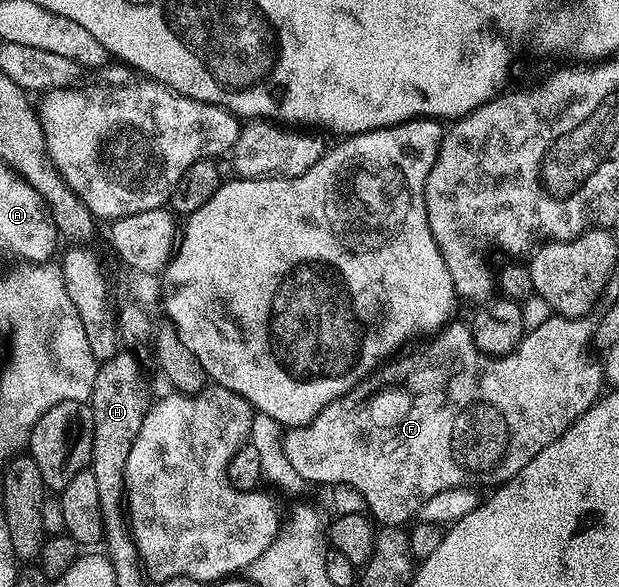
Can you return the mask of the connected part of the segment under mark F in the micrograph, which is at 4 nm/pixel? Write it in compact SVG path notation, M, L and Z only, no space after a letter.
M554 317L543 321L543 325L539 325L539 329L526 331L522 335L520 345L510 355L496 357L482 354L481 350L473 343L472 330L466 324L464 327L463 324L457 322L450 322L443 327L432 340L434 343L426 351L421 351L418 355L409 355L406 359L398 358L396 361L382 366L369 378L363 380L358 387L352 387L343 397L331 401L331 405L324 407L307 425L291 427L284 432L286 457L299 476L305 479L306 484L329 483L328 485L336 485L342 483L351 485L351 489L359 489L359 493L363 493L363 501L368 514L378 524L386 527L399 527L408 524L420 512L422 505L431 501L431 497L435 497L435 493L443 493L443 489L478 485L477 483L493 483L492 485L506 483L508 479L515 477L515 473L519 473L519 469L523 469L523 465L527 465L527 461L531 461L531 457L543 453L543 449L547 449L547 445L551 445L551 441L558 439L579 416L587 413L587 409L591 409L591 405L601 398L603 367L600 362L593 363L589 357L588 345L589 343L591 345L595 331L588 318L562 319Z

